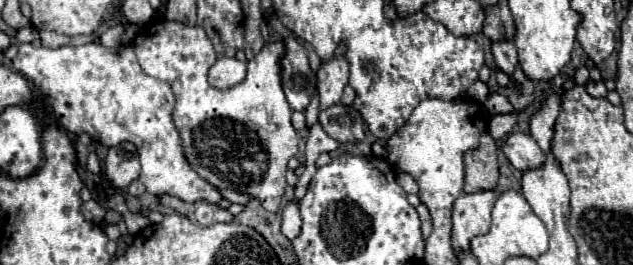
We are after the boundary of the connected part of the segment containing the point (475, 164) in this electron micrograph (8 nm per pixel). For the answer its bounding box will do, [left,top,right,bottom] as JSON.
[465,133,499,193]

